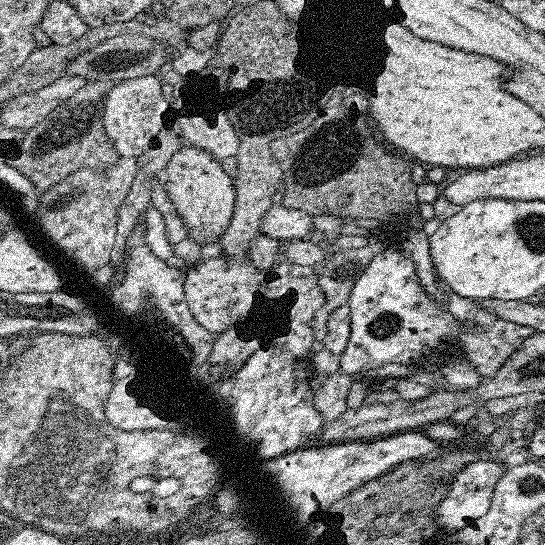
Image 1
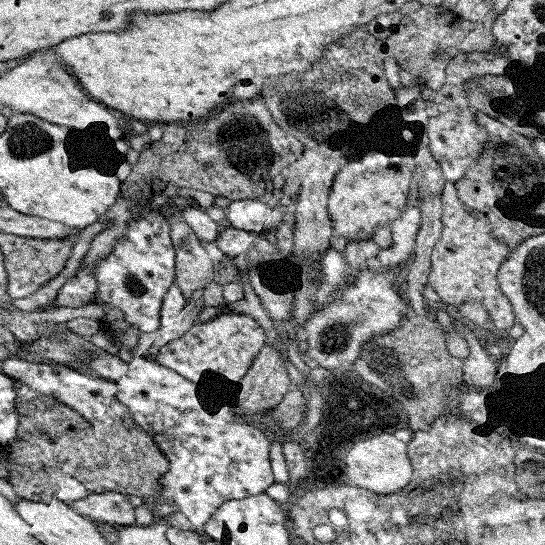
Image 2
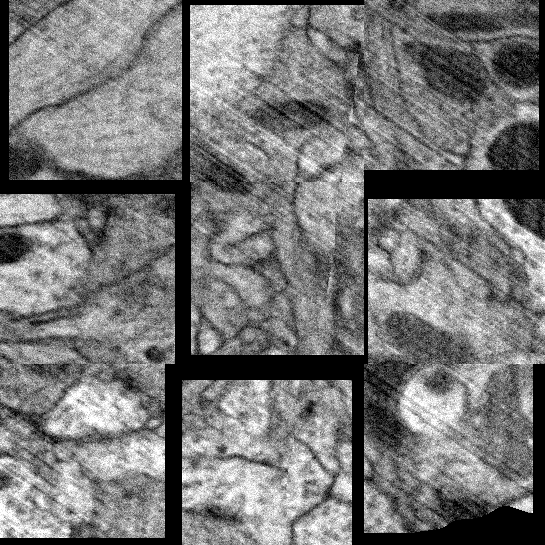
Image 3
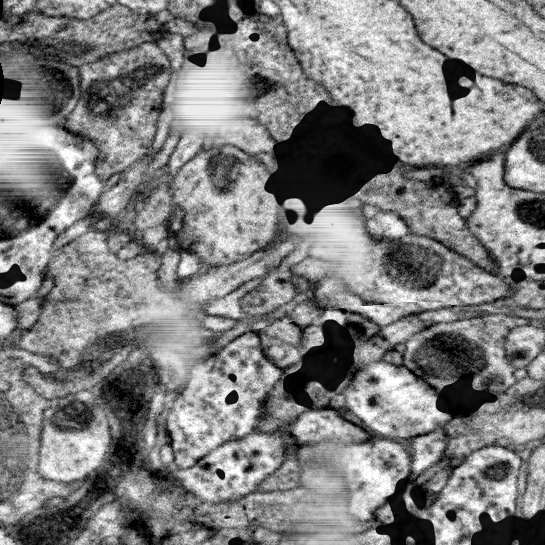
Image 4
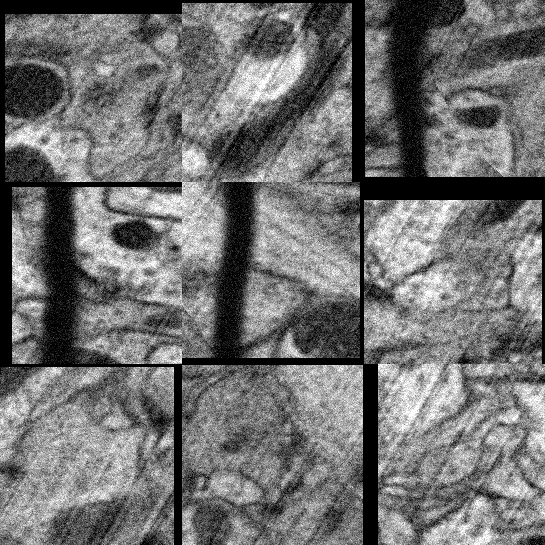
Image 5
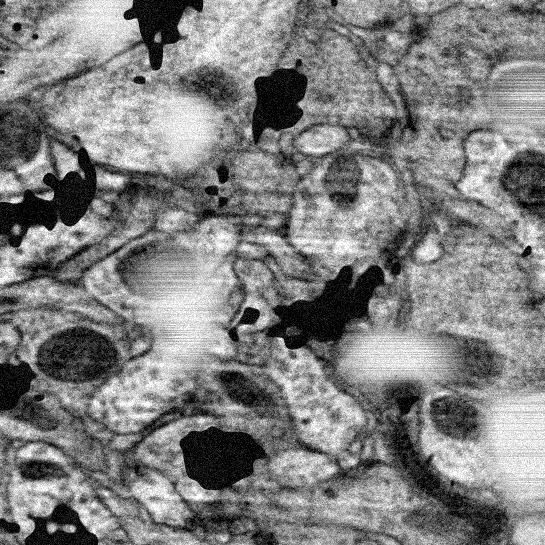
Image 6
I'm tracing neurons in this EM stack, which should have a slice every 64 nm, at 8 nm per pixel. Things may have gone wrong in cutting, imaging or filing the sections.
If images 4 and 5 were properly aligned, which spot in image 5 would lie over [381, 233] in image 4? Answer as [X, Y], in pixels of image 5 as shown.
[37, 225]

